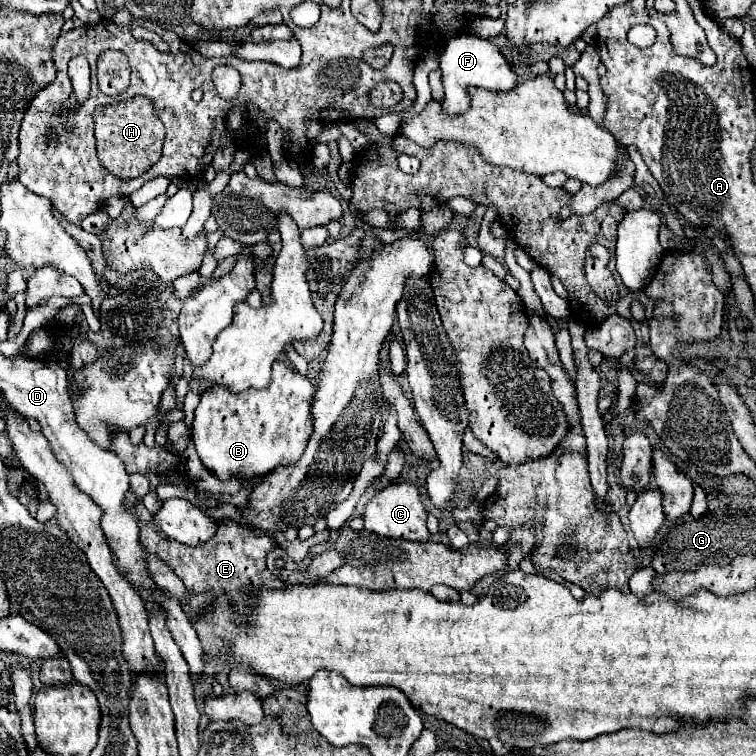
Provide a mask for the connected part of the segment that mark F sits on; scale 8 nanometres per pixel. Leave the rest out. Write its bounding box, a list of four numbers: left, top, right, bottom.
[440,35,518,115]

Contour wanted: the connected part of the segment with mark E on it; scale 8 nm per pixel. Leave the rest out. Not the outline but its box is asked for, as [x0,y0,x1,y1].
[140,519,286,611]

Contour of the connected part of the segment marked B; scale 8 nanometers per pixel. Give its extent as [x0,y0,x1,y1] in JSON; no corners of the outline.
[192,359,314,481]

